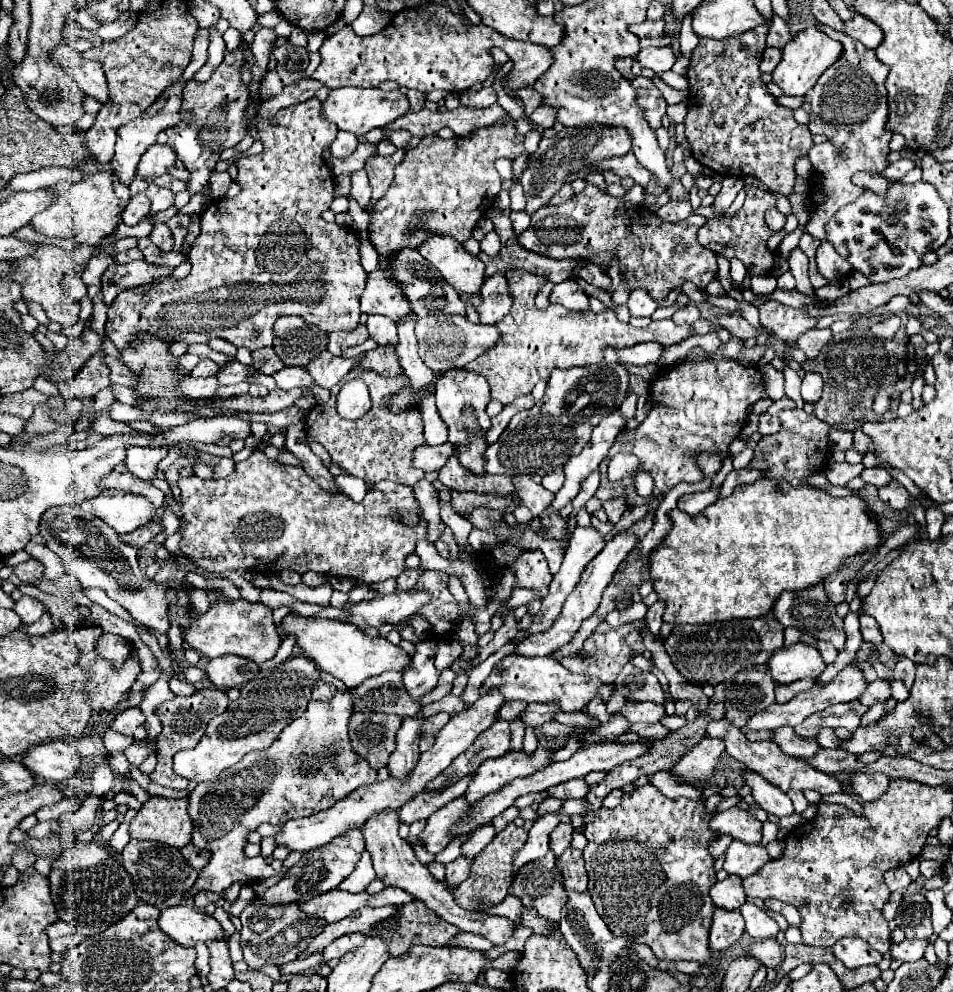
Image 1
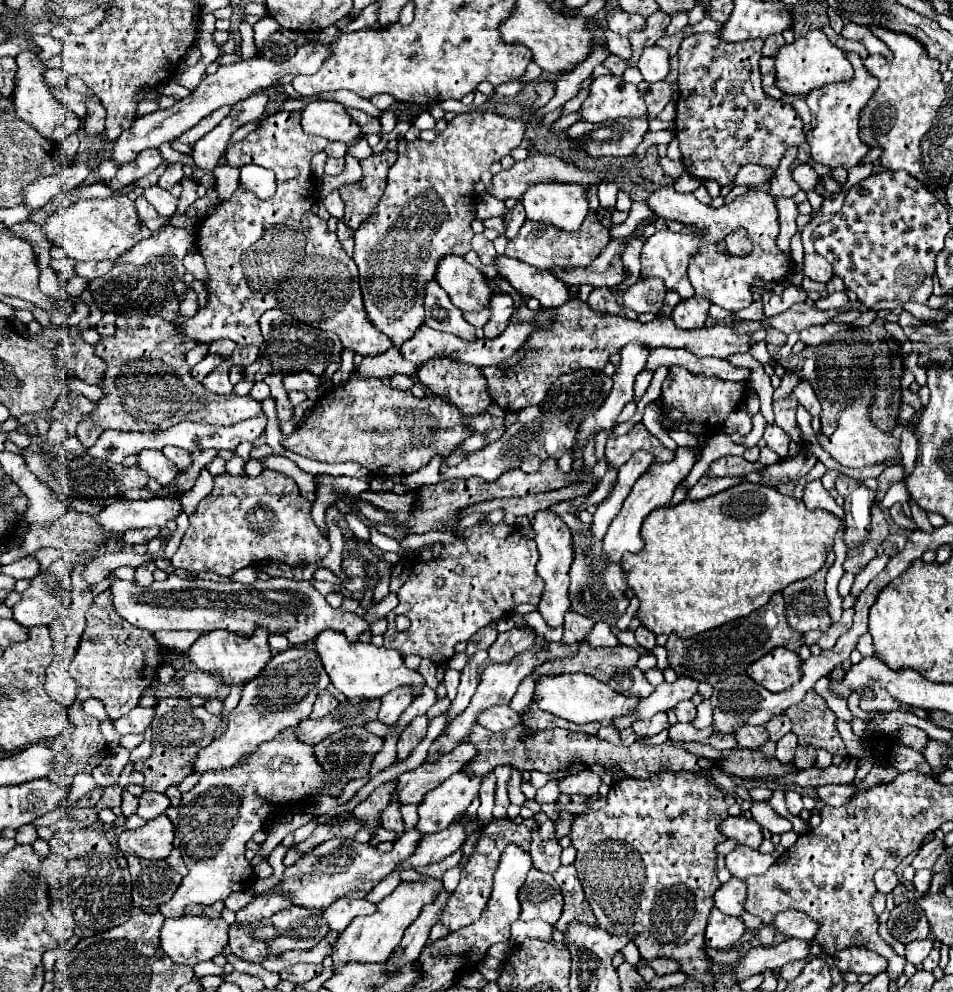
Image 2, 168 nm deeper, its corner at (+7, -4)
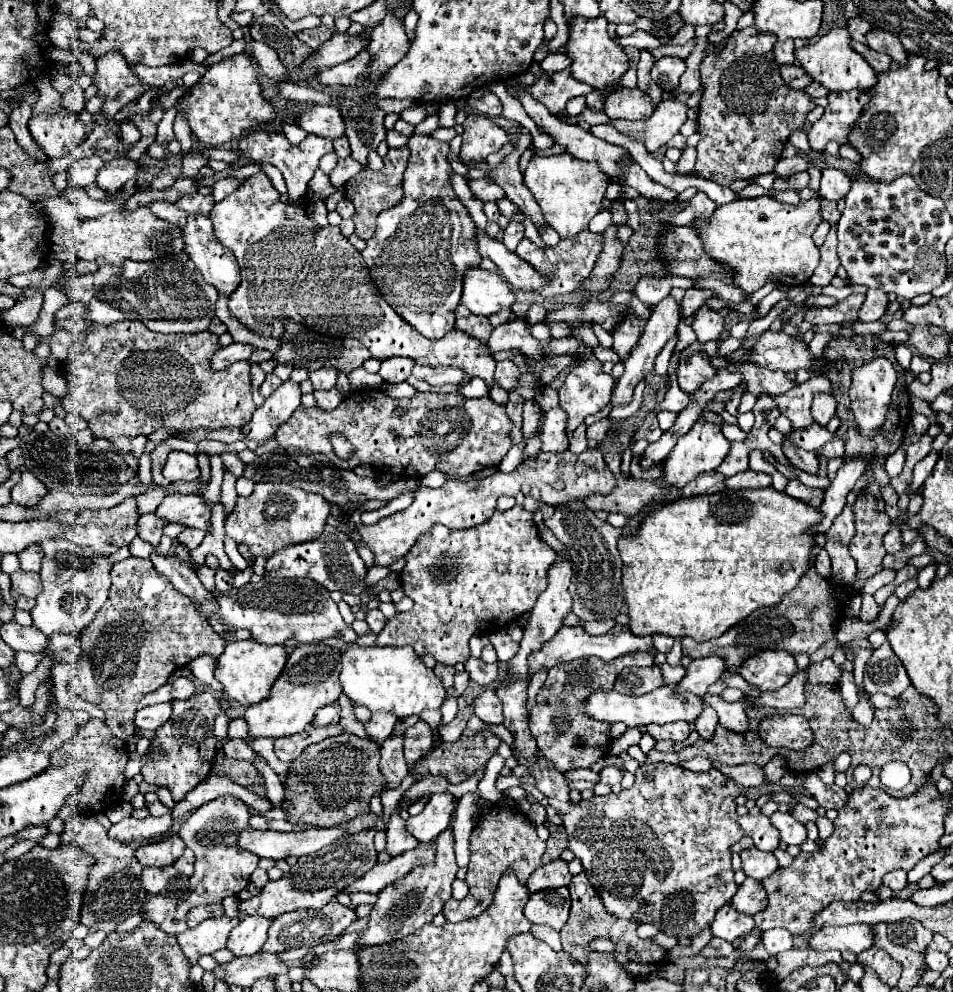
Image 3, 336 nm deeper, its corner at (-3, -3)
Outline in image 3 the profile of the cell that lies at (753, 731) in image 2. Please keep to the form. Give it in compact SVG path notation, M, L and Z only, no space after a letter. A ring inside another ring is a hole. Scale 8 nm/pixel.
M705 693L703 697L703 703L711 705L717 715L719 715L719 723L731 731L745 731L747 729L747 715L745 715L745 707L743 707L743 701L739 703L727 703L723 697L719 695L709 695Z

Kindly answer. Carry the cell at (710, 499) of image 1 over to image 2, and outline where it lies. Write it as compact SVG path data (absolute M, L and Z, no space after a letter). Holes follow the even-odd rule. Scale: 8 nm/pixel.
M701 476L701 480L687 492L687 500L703 500L709 498L713 494L719 494L731 486L741 484L743 478L709 478L709 476Z

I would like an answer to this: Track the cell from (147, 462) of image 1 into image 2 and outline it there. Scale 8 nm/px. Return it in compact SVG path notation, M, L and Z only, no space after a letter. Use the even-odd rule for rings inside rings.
M141 450L141 454L137 454L137 466L161 486L169 484L179 474L175 464L167 460L159 450Z

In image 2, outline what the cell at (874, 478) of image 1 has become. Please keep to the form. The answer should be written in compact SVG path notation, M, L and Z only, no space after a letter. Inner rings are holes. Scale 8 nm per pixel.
M891 466L891 468L883 470L883 474L877 478L877 482L879 482L879 488L877 488L877 490L887 492L887 488L889 488L891 484L899 482L899 480L903 480L903 468L901 468L901 466Z

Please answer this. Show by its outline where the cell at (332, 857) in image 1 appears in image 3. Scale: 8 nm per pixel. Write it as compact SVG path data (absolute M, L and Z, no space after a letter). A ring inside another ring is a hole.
M243 917L227 939L227 949L241 957L241 955L255 955L267 941L267 929L271 919L263 917Z

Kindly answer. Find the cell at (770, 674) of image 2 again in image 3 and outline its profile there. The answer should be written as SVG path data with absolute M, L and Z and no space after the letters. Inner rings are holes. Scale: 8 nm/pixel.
M761 651L743 661L739 667L739 675L761 691L775 691L783 687L795 671L797 665L793 655L783 651Z

